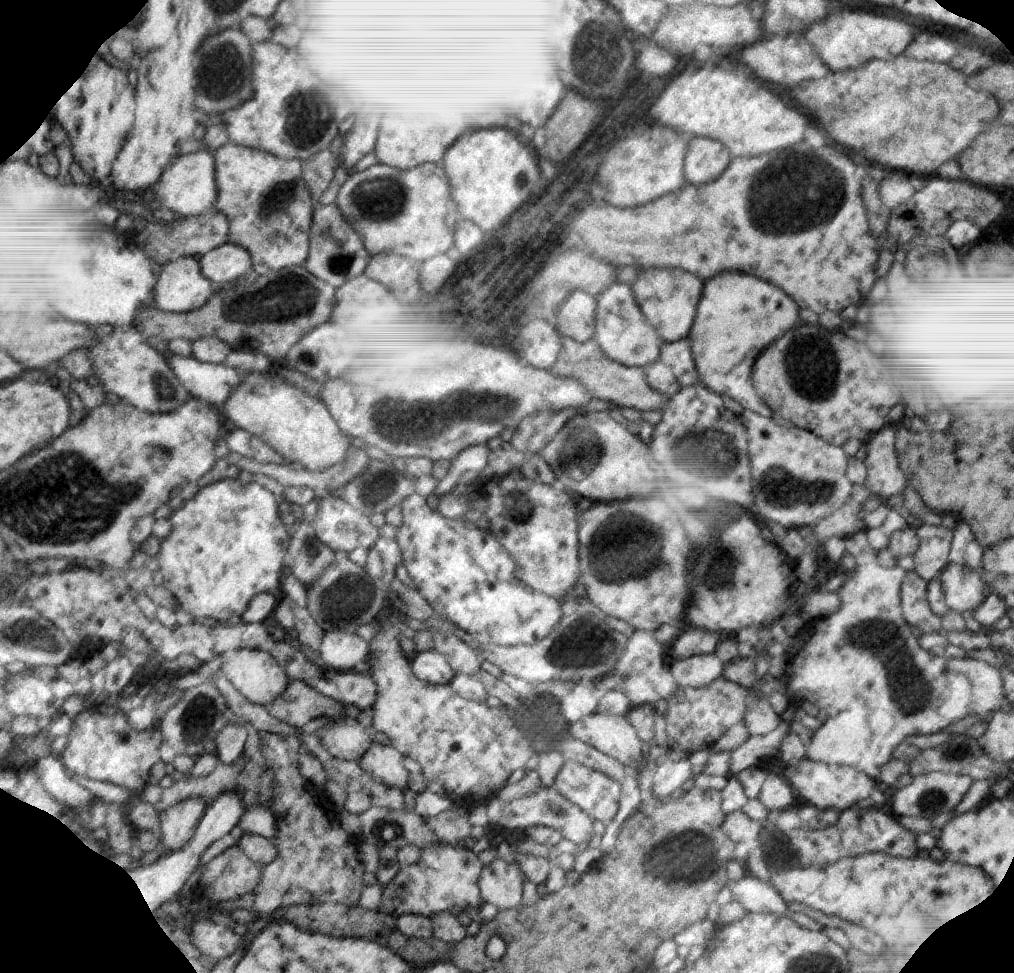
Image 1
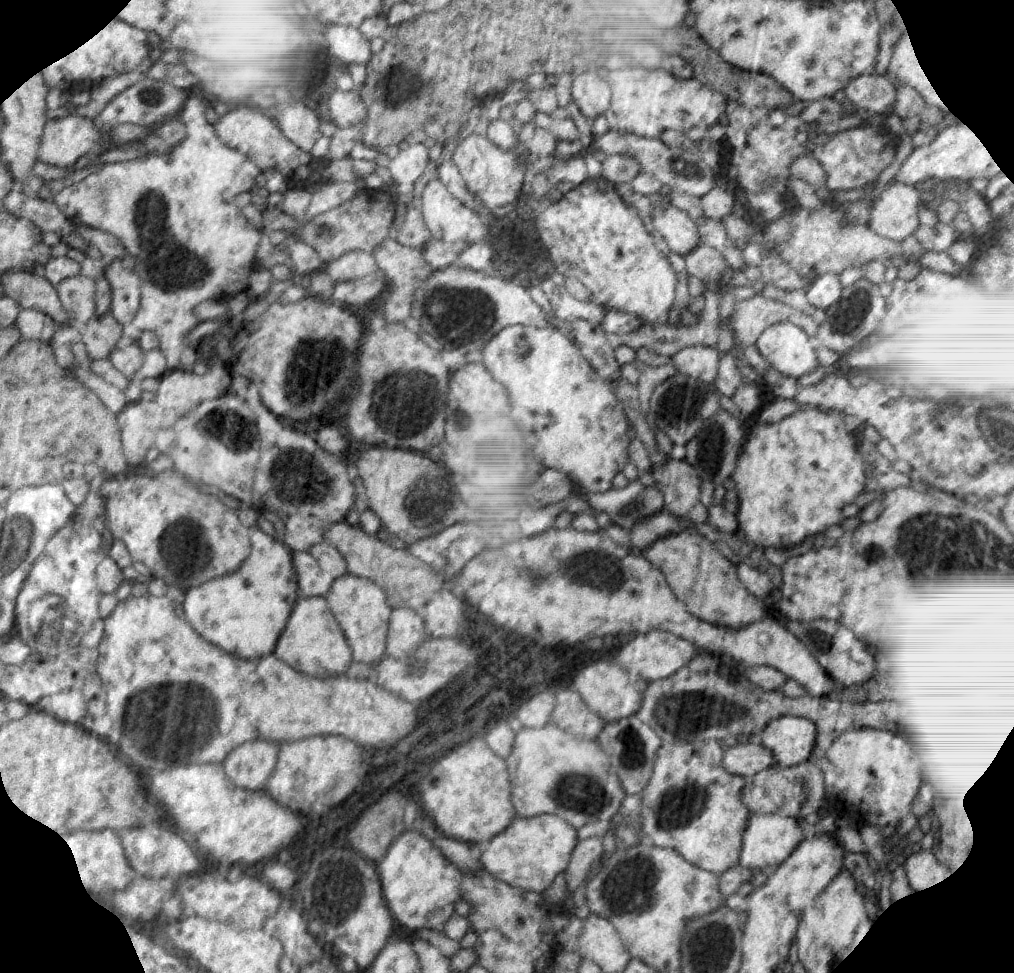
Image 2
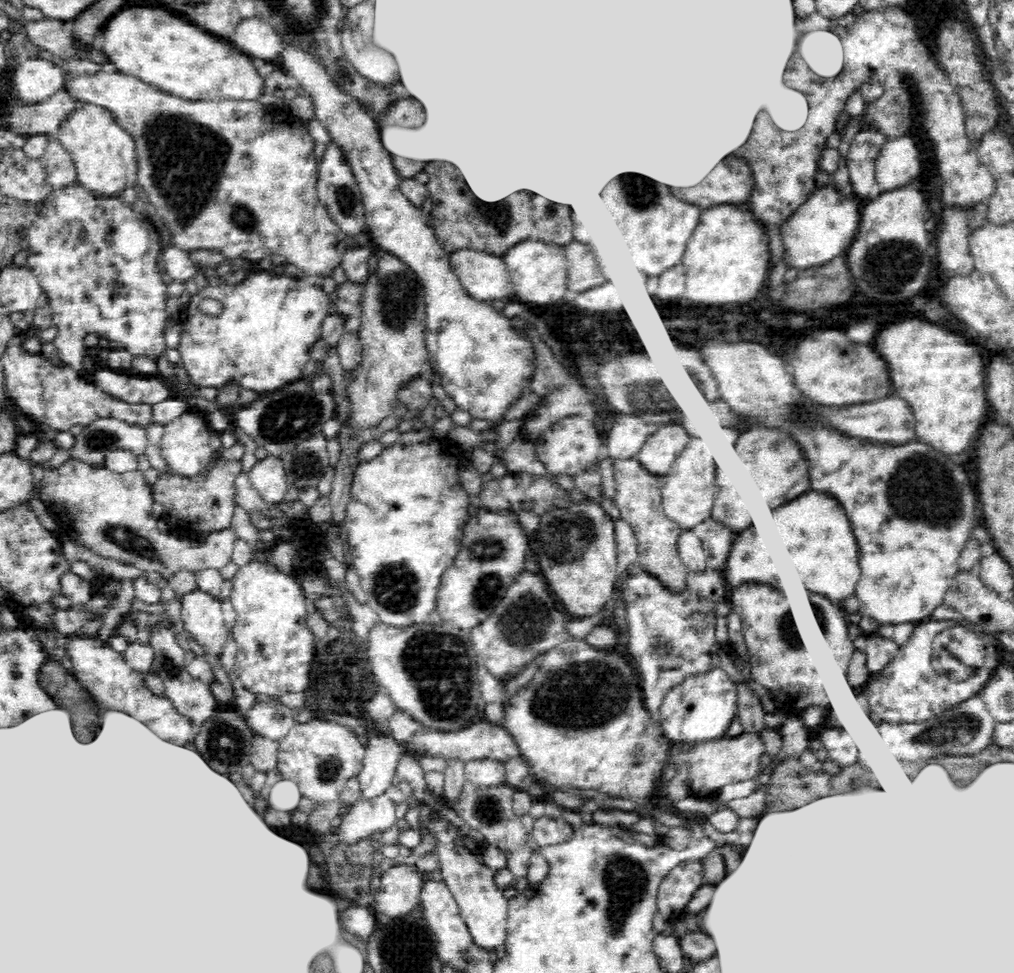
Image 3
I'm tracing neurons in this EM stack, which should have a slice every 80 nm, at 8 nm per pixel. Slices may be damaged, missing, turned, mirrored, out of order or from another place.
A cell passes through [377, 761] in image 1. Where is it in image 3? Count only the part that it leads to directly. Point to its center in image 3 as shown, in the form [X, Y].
[202, 614]

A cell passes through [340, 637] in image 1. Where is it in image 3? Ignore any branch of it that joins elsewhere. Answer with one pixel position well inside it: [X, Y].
[267, 478]

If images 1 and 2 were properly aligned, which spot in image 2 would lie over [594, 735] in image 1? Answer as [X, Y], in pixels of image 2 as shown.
[469, 226]

